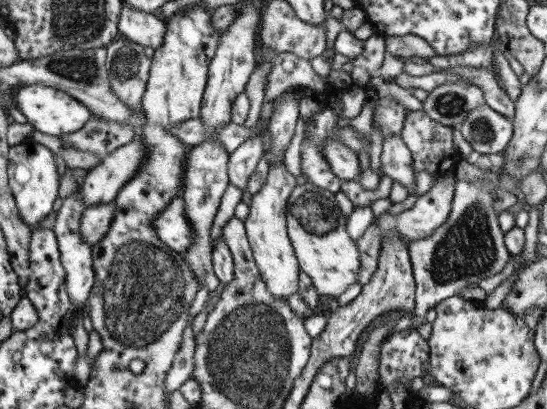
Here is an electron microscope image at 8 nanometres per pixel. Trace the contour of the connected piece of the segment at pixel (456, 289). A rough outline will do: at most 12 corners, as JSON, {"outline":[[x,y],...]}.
{"outline":[[486,179],[456,180],[448,218],[407,244],[411,328],[508,262]]}

